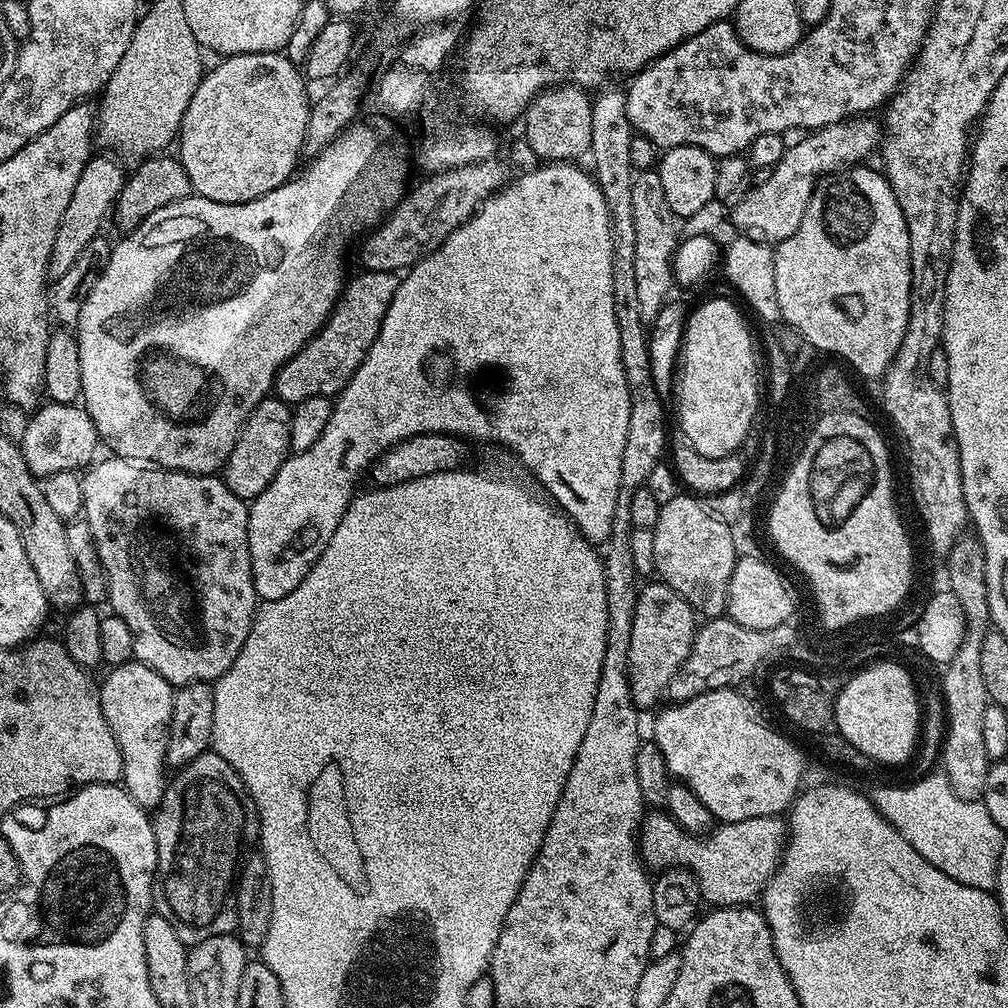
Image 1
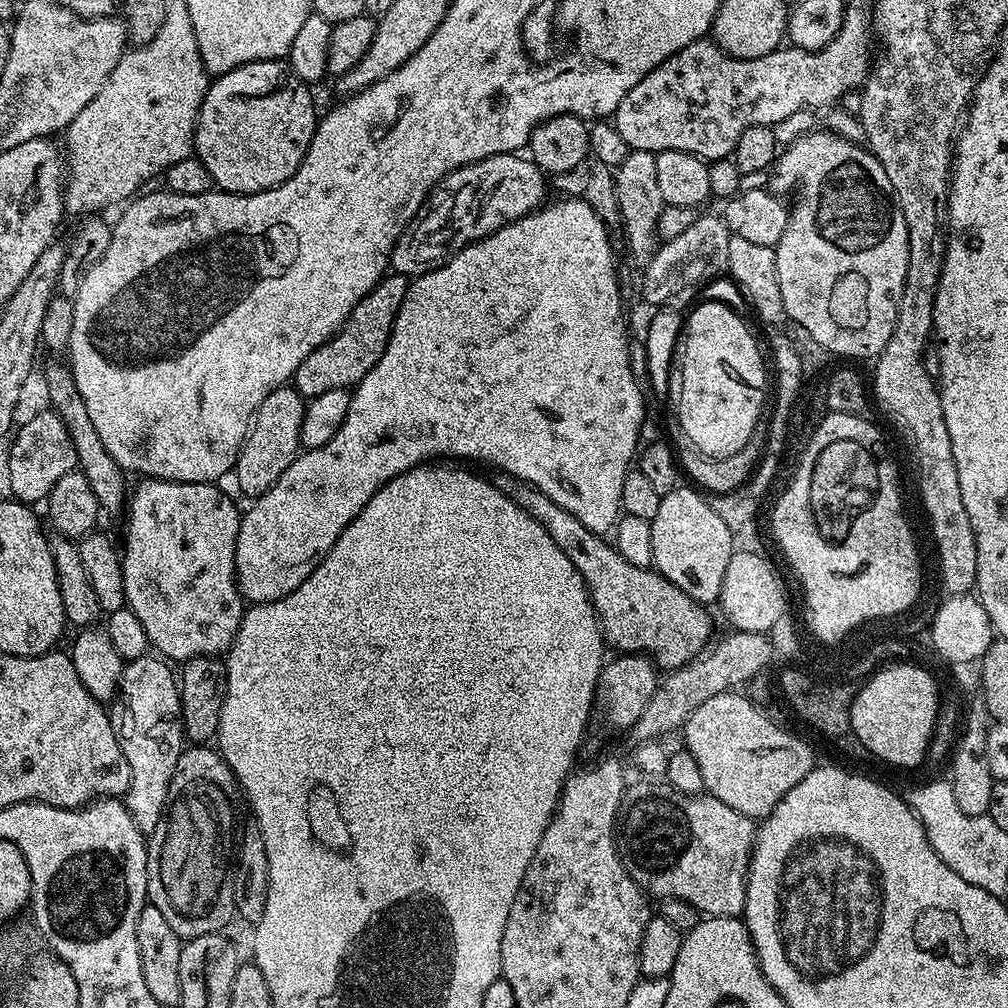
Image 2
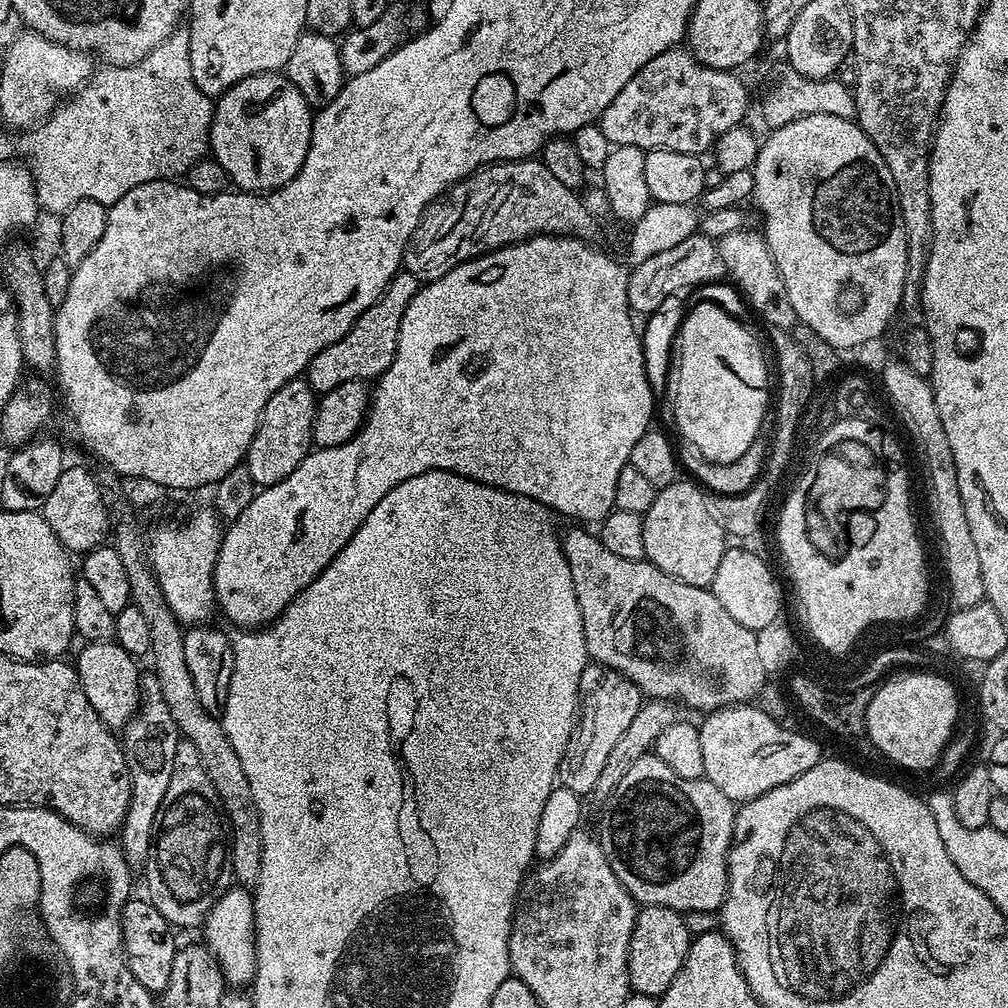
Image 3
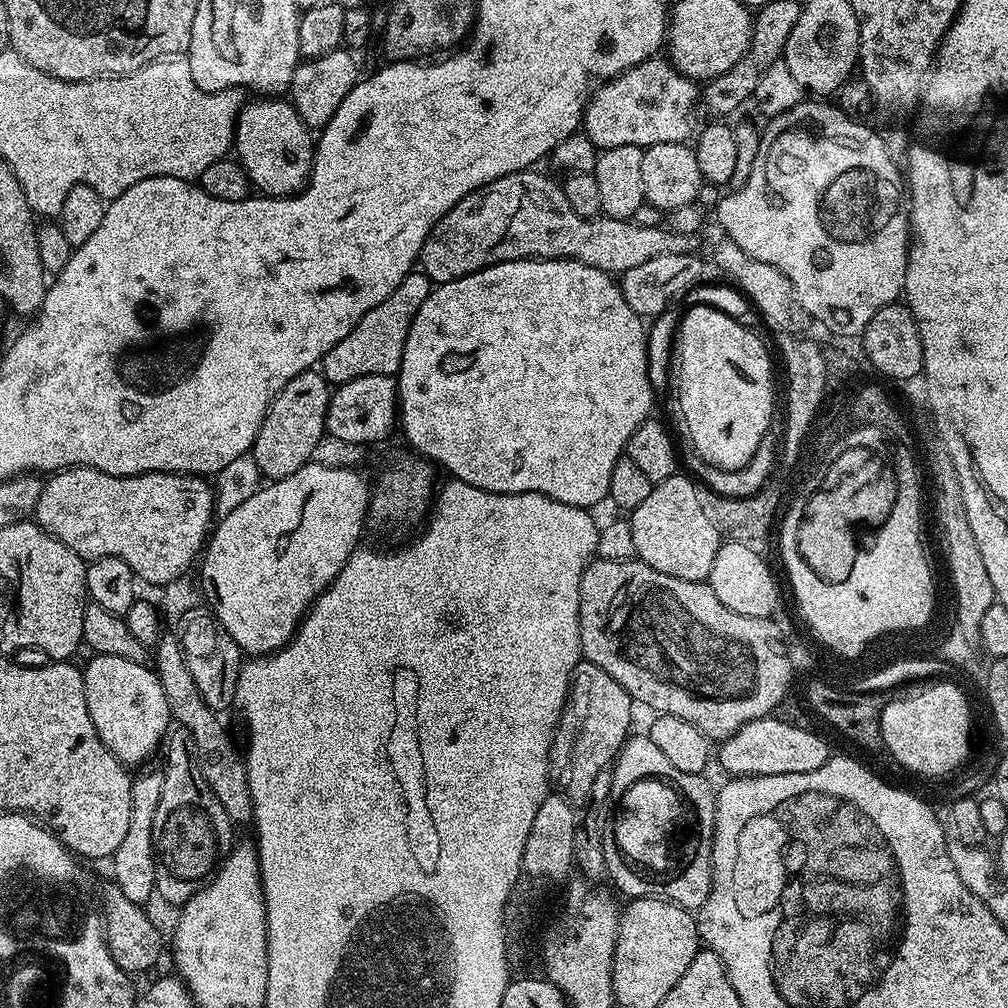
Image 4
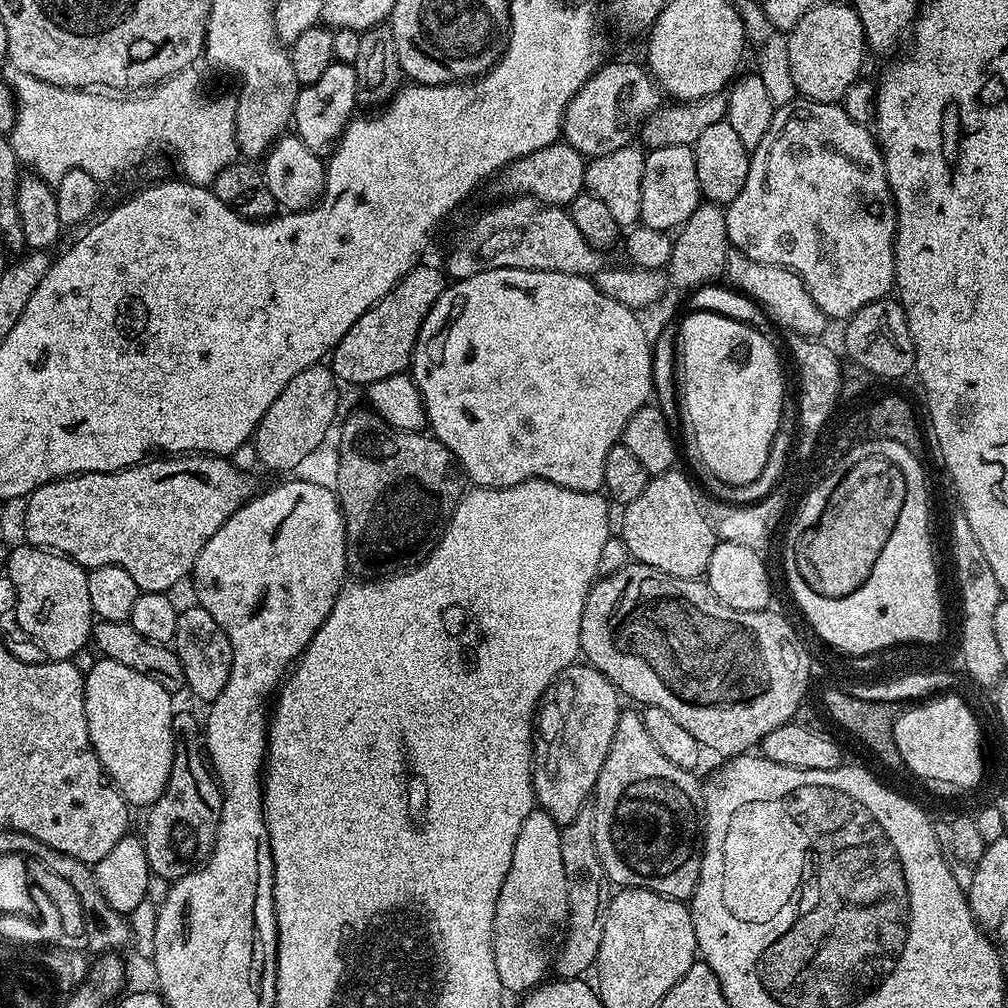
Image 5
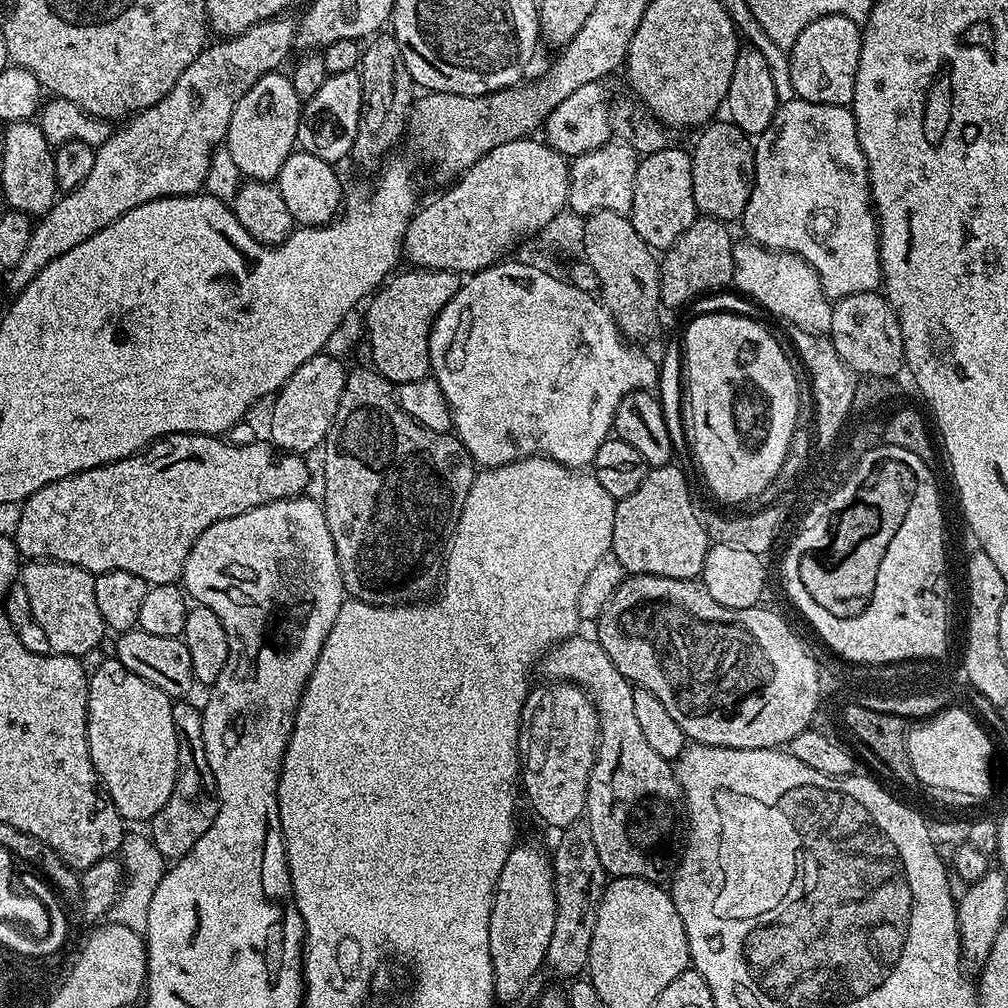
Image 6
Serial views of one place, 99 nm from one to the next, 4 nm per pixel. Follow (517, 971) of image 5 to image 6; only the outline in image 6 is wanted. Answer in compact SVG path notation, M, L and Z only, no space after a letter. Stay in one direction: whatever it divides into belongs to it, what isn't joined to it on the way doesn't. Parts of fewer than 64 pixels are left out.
M523 840L513 845L505 865L499 871L490 912L490 958L491 972L494 974L495 999L501 1003L517 997L519 991L530 982L530 978L537 975L543 967L556 917L556 891L553 878L549 853L544 852L536 843Z

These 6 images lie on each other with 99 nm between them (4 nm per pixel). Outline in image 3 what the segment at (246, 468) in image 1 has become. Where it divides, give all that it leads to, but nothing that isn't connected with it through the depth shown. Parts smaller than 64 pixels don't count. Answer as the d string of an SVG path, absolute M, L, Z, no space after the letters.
M297 378L286 382L286 386L266 402L246 457L250 478L256 486L269 488L282 482L294 474L308 453L313 451L312 427L317 399L318 394L309 386L307 379Z

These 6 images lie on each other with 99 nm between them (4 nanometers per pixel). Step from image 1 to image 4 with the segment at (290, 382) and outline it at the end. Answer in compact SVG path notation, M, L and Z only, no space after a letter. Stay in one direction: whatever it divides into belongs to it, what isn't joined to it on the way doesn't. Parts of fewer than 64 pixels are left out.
M413 270L385 298L378 302L352 327L350 334L338 342L324 355L322 375L329 385L339 386L354 378L362 378L366 374L382 374L396 376L402 366L402 350L406 346L406 338L422 302L431 294L434 285L423 272Z

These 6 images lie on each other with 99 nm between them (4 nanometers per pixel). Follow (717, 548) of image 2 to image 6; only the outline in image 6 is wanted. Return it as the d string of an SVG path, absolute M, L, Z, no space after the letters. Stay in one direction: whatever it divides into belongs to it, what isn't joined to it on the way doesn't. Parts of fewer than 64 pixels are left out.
M675 463L664 464L660 468L649 468L642 486L626 498L616 502L614 510L614 534L612 535L611 555L622 562L625 573L634 576L661 576L679 580L696 580L704 571L710 543L705 530L698 526L694 518L697 505L692 502L692 492L684 472Z

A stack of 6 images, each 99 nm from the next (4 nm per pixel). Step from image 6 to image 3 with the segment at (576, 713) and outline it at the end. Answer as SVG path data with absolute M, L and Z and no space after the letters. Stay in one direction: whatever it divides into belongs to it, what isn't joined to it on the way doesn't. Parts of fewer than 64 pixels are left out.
M588 663L582 670L576 729L570 734L568 745L562 754L559 783L581 798L592 794L605 767L606 758L613 752L618 738L629 729L630 722L638 714L641 705L642 693L633 680L604 664Z

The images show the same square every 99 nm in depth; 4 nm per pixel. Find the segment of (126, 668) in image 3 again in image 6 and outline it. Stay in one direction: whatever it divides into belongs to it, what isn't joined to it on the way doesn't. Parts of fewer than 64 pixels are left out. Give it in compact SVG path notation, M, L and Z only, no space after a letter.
M108 658L108 660L102 661L96 669L91 669L88 678L88 745L90 746L90 758L94 762L94 770L100 776L104 791L108 793L109 798L112 799L112 804L125 822L132 822L132 820L151 821L152 817L158 814L158 810L162 810L162 806L166 806L166 802L170 802L170 794L176 785L176 772L178 770L178 738L174 734L172 706L173 701L165 692L158 690L158 686L150 686L150 682L146 682L142 678L138 678L138 674L126 670L126 666L122 666L122 662L118 662L115 658Z

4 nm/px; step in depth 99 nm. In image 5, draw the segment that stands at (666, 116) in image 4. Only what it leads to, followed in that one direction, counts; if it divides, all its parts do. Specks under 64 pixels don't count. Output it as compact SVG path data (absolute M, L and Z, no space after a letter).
M616 60L613 64L601 63L594 75L589 78L579 90L573 94L571 102L564 111L564 126L562 129L563 143L574 146L585 158L610 154L619 148L627 148L637 139L641 123L661 107L661 89L652 79L647 67L631 64L628 60Z

